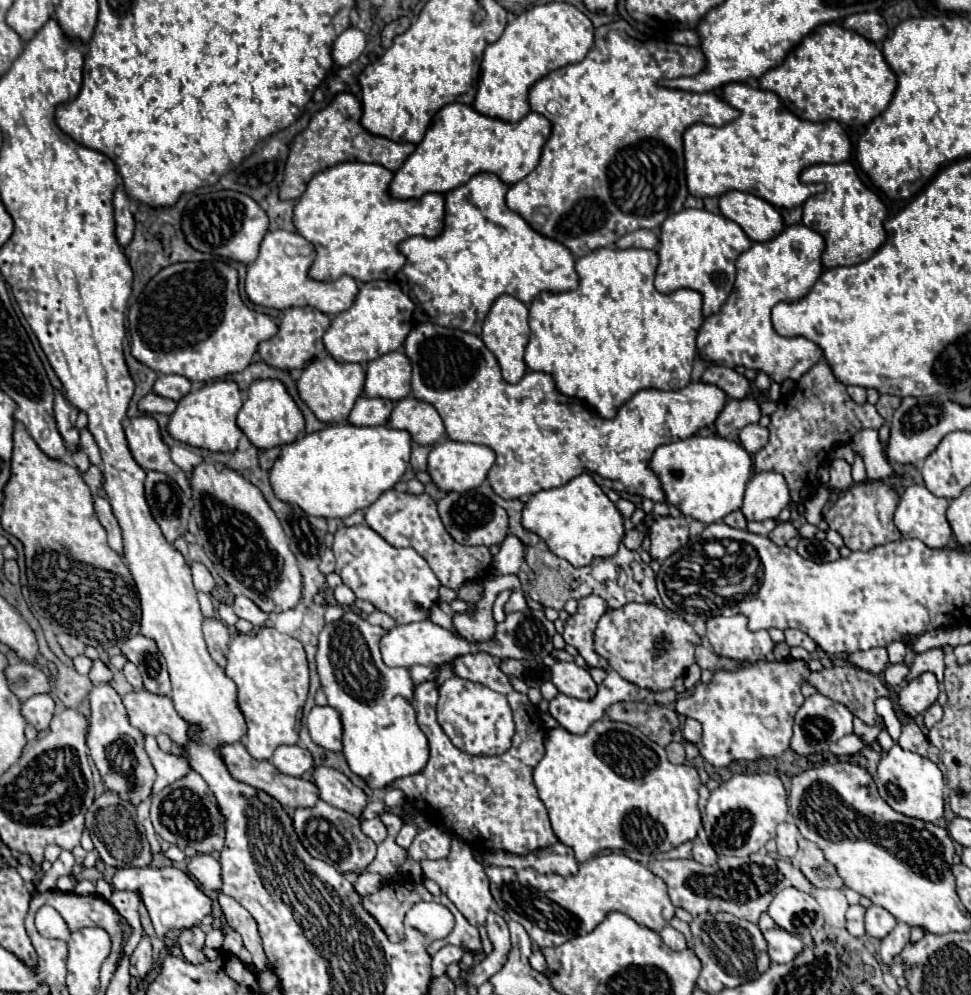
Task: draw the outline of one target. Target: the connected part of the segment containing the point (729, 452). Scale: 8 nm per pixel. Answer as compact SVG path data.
M693 435L655 449L649 467L659 475L671 505L679 507L683 515L711 525L743 507L743 493L753 473L753 459L731 439Z

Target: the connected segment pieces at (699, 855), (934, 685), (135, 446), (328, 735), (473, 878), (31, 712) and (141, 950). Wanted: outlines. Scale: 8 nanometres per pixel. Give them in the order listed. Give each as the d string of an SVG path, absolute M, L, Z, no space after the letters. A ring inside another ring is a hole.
M695 843L693 845L693 859L699 861L699 863L703 863L703 865L713 865L717 861L717 855L715 855L715 851L709 845Z
M923 673L921 677L903 685L901 691L897 693L899 707L909 717L915 717L927 707L931 707L937 701L937 695L939 695L939 683L933 673Z
M139 415L129 419L125 423L125 435L133 459L145 471L153 469L153 471L167 473L169 477L175 477L175 481L185 493L189 493L187 475L179 465L173 463L171 451L161 437L157 421L151 415Z
M315 705L307 717L307 727L311 739L329 749L329 751L341 751L343 749L343 725L339 721L337 709L331 709L329 705Z
M451 835L451 853L447 857L439 861L421 861L419 865L423 867L423 873L441 887L441 893L455 903L455 907L471 925L485 923L487 911L493 905L493 897L489 893L489 879L485 875L485 869L479 861L473 859L473 851L467 845L467 841L463 841L457 835Z
M41 693L41 695L33 695L27 701L23 701L21 707L25 719L37 729L43 731L47 729L47 725L51 723L51 717L55 713L55 701L49 693Z
M143 935L141 943L137 945L137 949L131 955L131 975L137 977L147 977L149 971L153 967L153 953L151 953L151 939L149 935Z

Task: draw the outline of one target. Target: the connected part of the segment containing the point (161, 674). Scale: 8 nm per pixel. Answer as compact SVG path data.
M135 635L121 645L121 653L139 667L143 675L143 683L145 683L143 687L147 691L159 693L159 695L171 695L169 673L155 641L143 635Z

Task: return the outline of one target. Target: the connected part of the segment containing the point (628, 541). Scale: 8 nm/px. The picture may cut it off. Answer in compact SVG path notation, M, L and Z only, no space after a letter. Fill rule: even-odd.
M631 529L627 535L625 535L625 539L623 539L623 545L627 547L627 549L631 549L631 551L637 551L639 547L641 547L641 543L643 543L643 531L639 531L639 529Z

